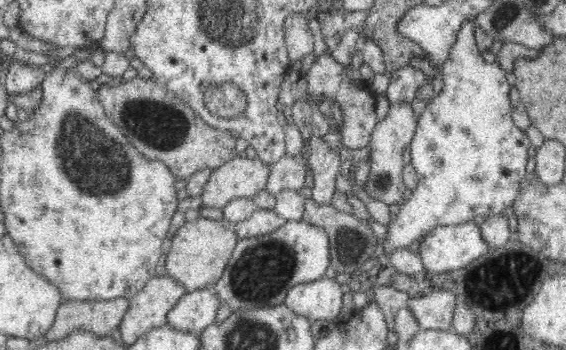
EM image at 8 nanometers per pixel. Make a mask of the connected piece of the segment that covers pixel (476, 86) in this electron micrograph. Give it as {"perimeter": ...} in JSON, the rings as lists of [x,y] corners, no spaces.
{"perimeter":[[[468,19],[458,29],[448,59],[441,67],[440,78],[444,86],[417,117],[417,128],[409,144],[410,164],[417,171],[417,187],[408,201],[400,203],[397,219],[386,226],[387,237],[381,240],[380,246],[387,255],[400,248],[408,249],[410,244],[420,241],[436,227],[473,222],[479,215],[502,214],[506,208],[513,206],[519,195],[520,183],[527,174],[530,139],[512,120],[513,106],[508,97],[510,84],[506,80],[506,72],[498,62],[488,63],[482,58],[474,39],[475,27],[474,20]]]}

